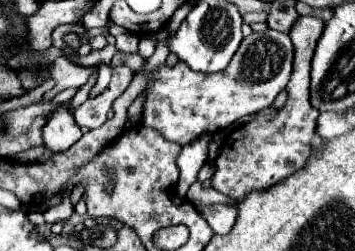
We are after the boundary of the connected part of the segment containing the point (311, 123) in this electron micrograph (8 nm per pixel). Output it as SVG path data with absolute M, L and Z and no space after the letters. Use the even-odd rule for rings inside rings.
M301 16L289 36L295 46L295 62L293 62L293 76L287 84L289 98L285 106L271 118L257 116L249 124L233 130L221 148L219 158L215 160L217 172L211 178L211 186L235 200L243 200L253 190L265 190L273 184L285 180L293 172L305 166L305 160L311 150L311 140L315 136L315 126L319 118L319 110L315 110L309 102L309 70L311 58L317 46L317 40L325 28L325 22L315 16Z

